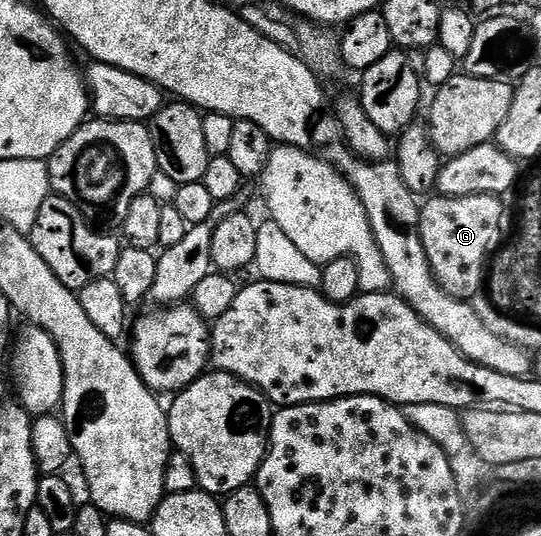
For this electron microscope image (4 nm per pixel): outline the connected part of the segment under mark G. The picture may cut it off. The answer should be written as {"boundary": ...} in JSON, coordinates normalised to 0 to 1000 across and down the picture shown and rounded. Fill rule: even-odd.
{"boundary":[[[800,364],[793,381],[776,390],[776,442],[787,466],[787,481],[799,498],[806,524],[832,549],[848,560],[871,562],[898,530],[898,509],[906,487],[933,453],[932,431],[939,425],[939,403],[932,397],[932,373],[921,366],[817,366]]]}

